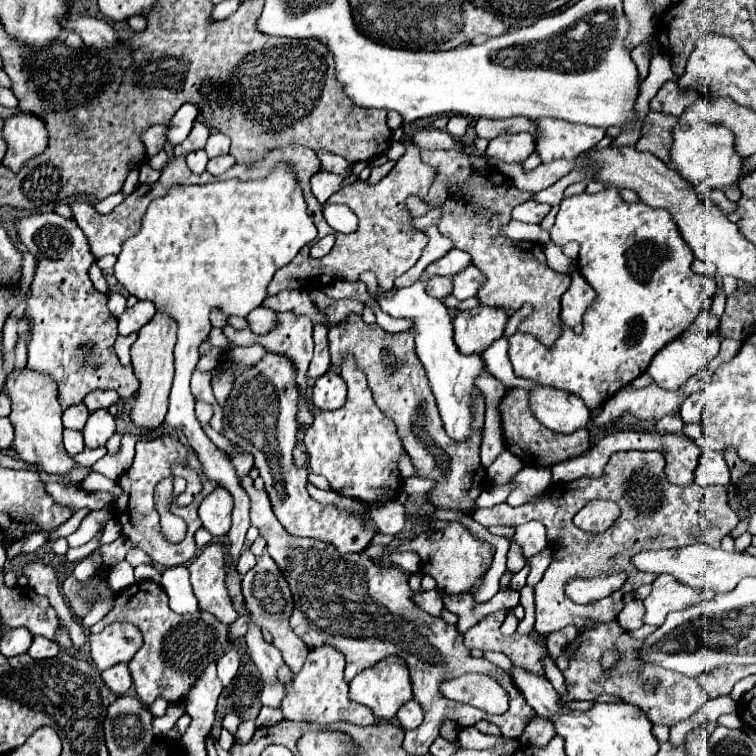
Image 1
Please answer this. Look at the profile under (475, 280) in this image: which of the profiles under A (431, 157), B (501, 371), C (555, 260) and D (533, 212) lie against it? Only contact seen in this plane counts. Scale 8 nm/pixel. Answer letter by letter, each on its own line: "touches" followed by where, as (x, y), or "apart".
A: touches (483, 274)
B: apart
C: apart
D: apart

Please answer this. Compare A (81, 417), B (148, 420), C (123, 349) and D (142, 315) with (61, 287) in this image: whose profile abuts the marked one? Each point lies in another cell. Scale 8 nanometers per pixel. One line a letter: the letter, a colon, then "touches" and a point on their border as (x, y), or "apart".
A: touches (74, 404)
B: touches (137, 380)
C: touches (117, 355)
D: touches (117, 327)

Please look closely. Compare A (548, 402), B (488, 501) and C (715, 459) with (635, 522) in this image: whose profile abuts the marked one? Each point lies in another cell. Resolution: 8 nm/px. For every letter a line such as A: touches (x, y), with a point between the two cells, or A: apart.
A: apart
B: touches (492, 506)
C: touches (711, 485)

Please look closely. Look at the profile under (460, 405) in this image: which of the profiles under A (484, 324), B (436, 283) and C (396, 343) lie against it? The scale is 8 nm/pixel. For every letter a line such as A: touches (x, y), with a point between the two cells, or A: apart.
A: touches (456, 343)
B: touches (428, 292)
C: touches (433, 393)

